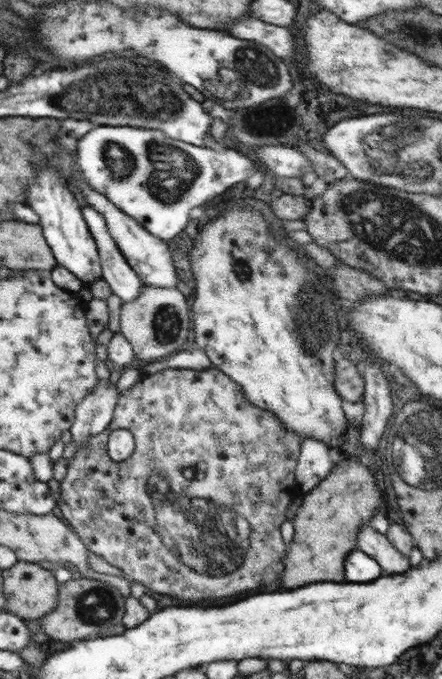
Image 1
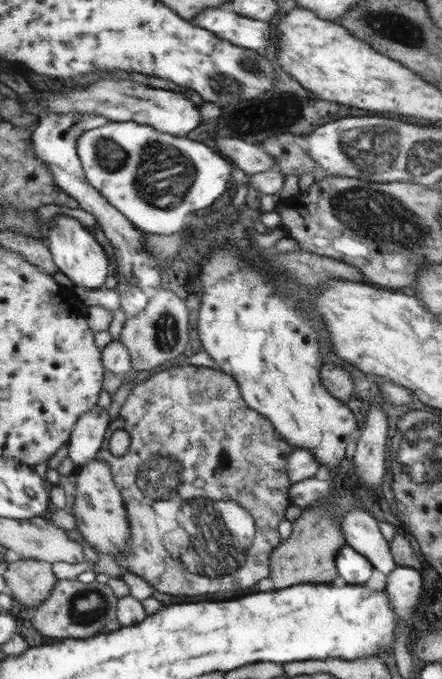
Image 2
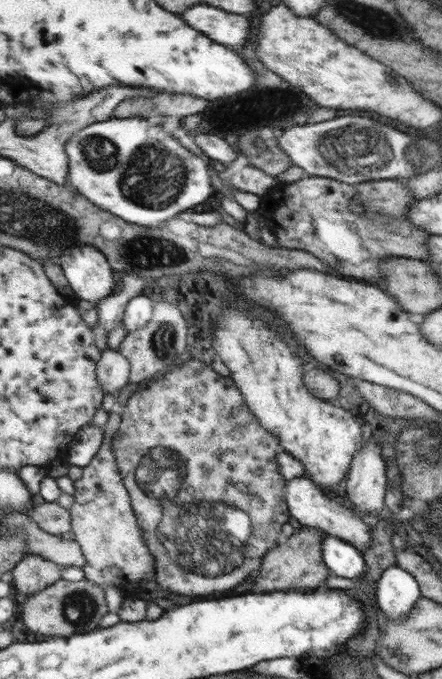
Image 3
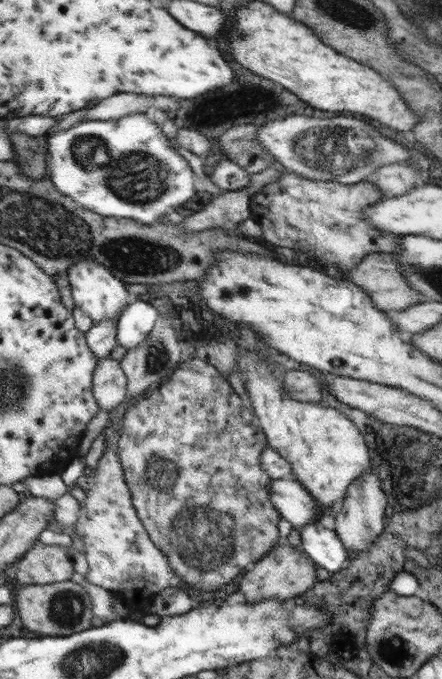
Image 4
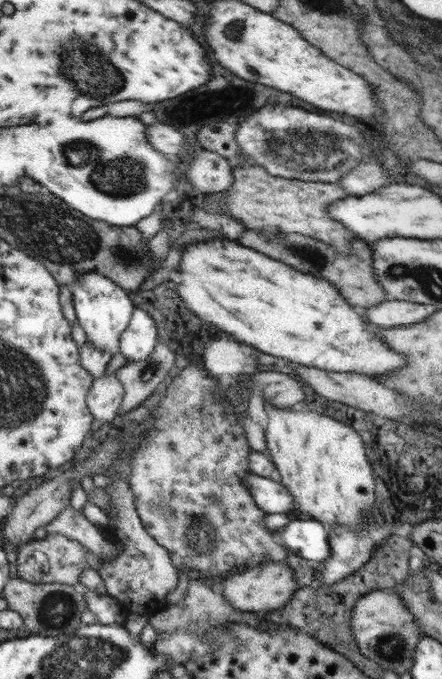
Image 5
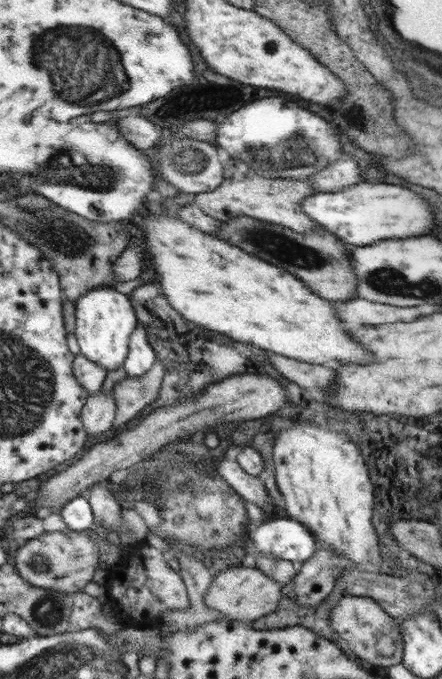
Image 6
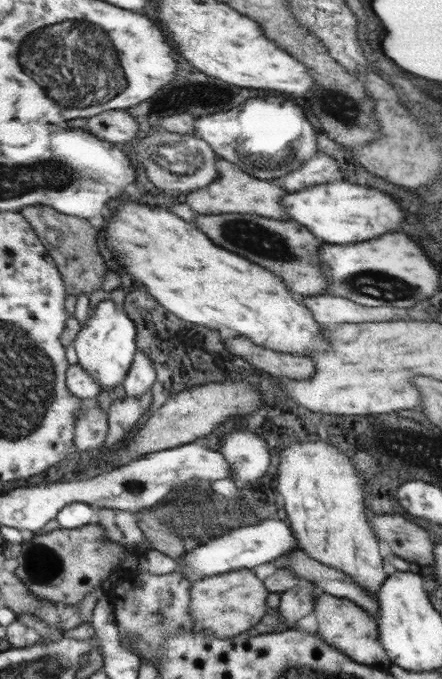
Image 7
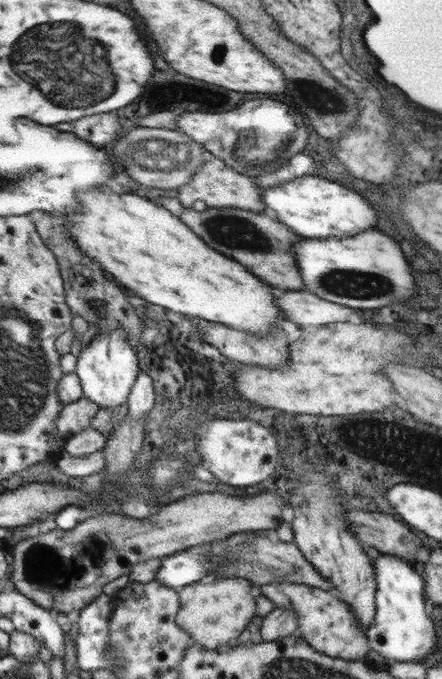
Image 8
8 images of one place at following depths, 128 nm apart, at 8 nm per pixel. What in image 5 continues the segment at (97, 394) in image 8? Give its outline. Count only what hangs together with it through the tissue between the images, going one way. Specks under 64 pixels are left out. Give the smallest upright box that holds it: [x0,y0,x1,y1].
[68,273,135,353]

